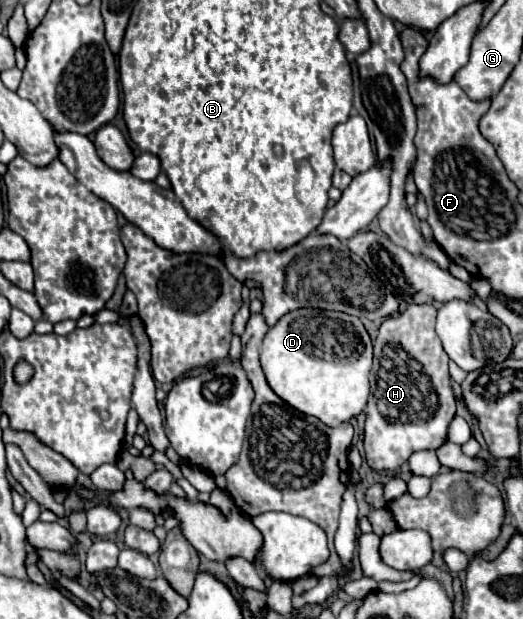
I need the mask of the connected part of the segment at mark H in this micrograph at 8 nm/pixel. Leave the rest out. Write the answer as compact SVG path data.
M409 305L405 313L387 317L381 327L379 335L373 341L375 359L371 371L373 393L367 403L367 421L365 421L365 455L371 469L399 469L411 453L421 449L439 449L447 441L447 427L455 415L455 395L451 389L449 379L449 357L441 347L441 341L435 333L435 307L433 305Z

